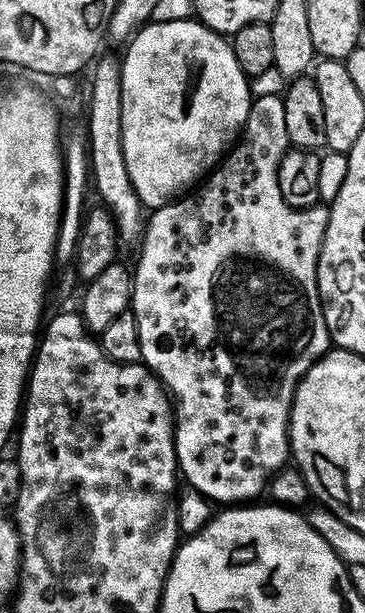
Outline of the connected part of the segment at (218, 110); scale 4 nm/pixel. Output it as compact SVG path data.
M196 18L176 20L175 22L153 20L133 33L127 47L129 49L126 50L125 56L123 55L121 60L123 158L127 162L127 174L131 178L131 186L135 190L135 194L141 199L141 203L146 209L152 210L154 208L161 208L164 204L178 199L186 190L192 189L232 149L245 127L245 119L249 113L251 80L250 77L246 76L245 71L241 69L239 62L235 62L232 43L222 33L212 32L207 25L201 23Z

